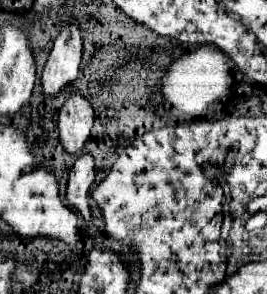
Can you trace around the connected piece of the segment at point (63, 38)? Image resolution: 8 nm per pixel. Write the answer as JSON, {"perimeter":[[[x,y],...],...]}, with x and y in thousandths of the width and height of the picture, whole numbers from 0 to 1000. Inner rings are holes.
{"perimeter":[[[270,65],[240,85],[202,133],[187,194],[165,221],[157,248],[157,296],[172,330],[202,330],[225,316],[232,296],[262,289],[292,262],[292,221],[307,194],[307,119],[292,71]]]}

